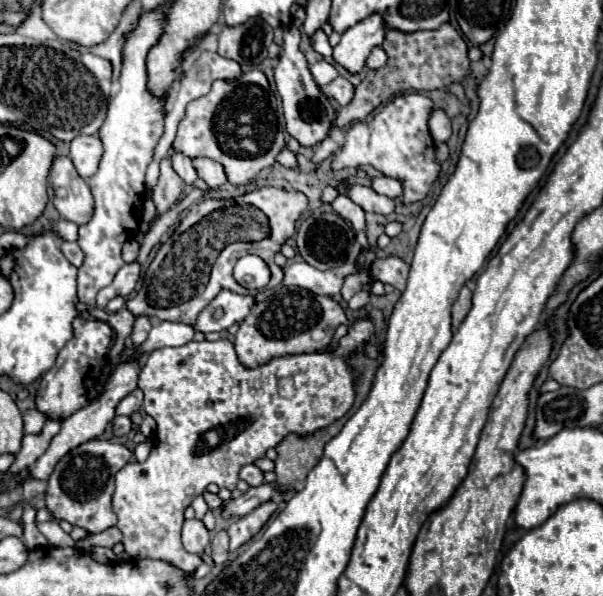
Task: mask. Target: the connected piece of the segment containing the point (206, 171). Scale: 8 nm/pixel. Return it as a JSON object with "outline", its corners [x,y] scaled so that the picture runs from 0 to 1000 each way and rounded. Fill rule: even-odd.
{"outline":[[[322,267],[322,284],[328,287],[328,297],[338,300],[352,317],[368,314],[375,307],[371,280],[365,280],[365,273],[358,273],[358,270],[348,270],[348,267]]]}

